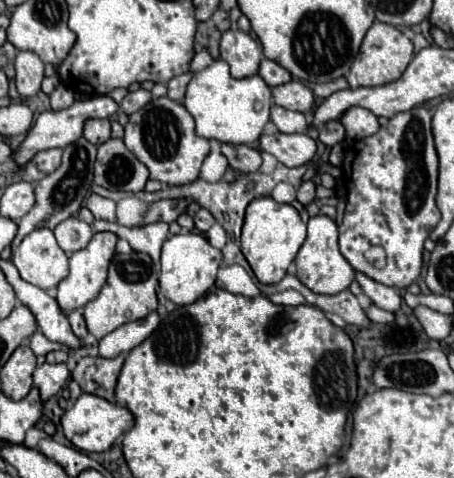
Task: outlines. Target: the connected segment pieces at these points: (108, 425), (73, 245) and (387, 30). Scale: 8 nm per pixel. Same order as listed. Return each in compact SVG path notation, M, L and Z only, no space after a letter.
M82 393L78 401L62 415L62 429L66 439L80 451L106 451L110 449L120 435L124 435L134 425L134 415L116 403L110 403L98 395Z
M68 217L66 221L62 221L54 229L54 235L56 235L58 245L66 253L74 253L78 249L84 249L90 243L90 237L94 237L92 227L84 221L80 221L78 217Z
M374 21L362 41L358 57L352 63L348 85L352 89L358 89L358 87L374 87L374 85L386 85L390 81L396 81L404 73L412 57L414 57L414 47L412 47L412 41L404 33L400 33L392 25Z

